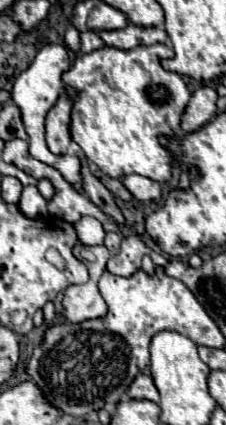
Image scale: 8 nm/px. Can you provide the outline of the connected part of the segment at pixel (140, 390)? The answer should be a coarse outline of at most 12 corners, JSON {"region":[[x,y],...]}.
{"region":[[147,374],[127,388],[129,398],[145,398],[159,404],[159,392],[153,378]]}

